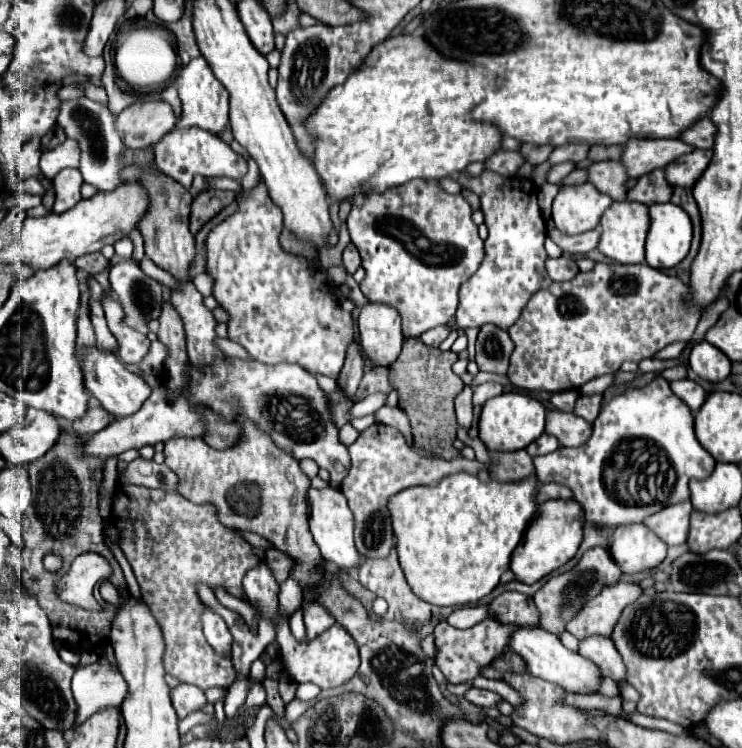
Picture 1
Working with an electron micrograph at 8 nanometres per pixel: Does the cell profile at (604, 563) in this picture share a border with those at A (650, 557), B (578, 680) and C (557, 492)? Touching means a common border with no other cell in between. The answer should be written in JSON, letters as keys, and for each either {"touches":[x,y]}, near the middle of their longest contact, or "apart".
{"A":{"touches":[614,561]},"B":{"touches":[548,631]},"C":"apart"}

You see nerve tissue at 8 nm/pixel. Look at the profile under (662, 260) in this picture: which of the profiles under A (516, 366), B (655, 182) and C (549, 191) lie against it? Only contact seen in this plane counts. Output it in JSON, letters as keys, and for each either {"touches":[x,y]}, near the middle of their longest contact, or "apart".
{"A":{"touches":[652,266]},"B":{"touches":[659,203]},"C":"apart"}

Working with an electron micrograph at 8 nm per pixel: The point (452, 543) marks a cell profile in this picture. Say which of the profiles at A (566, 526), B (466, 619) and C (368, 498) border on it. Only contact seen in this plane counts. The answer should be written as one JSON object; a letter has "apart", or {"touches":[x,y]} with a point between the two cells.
{"A":{"touches":[523,534]},"B":{"touches":[468,605]},"C":{"touches":[389,514]}}

